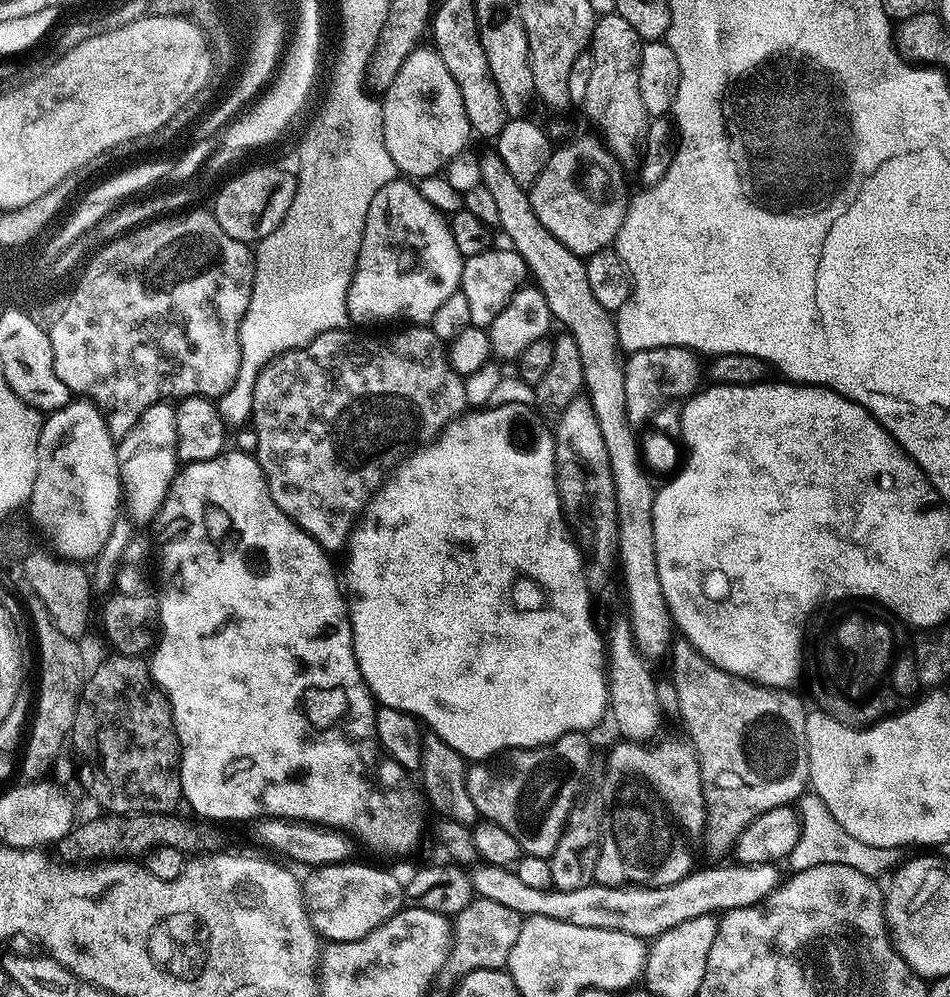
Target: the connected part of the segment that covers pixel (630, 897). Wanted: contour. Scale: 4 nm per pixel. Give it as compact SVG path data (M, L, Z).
M483 862L477 863L471 869L470 877L473 893L479 899L507 906L521 918L545 916L558 922L570 922L574 926L622 930L622 934L655 938L674 926L682 926L682 922L690 922L690 918L723 914L730 910L763 904L764 899L782 883L782 875L780 876L776 869L779 867L775 863L732 864L724 864L718 868L696 866L682 878L678 878L678 882L657 888L615 888L593 882L582 886L582 890L558 890L554 887L533 890L518 879L518 874L511 867L503 868Z

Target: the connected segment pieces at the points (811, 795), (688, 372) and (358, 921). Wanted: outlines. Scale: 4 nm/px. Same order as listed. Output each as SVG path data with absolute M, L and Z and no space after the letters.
M811 790L800 796L796 802L796 811L800 818L800 834L788 859L793 871L813 869L814 866L820 865L842 865L877 879L880 875L887 875L898 868L907 859L908 852L905 848L872 847L868 843L858 841L858 838L839 825L838 820L827 810L826 804Z
M658 346L644 348L640 352L631 353L624 362L624 378L626 380L626 414L633 426L647 425L653 414L665 404L683 401L693 395L701 387L701 357L690 348L678 346Z
M356 863L327 864L317 868L303 885L308 917L316 928L316 935L325 941L341 944L366 938L366 934L382 926L395 912L405 907L402 880L392 872Z

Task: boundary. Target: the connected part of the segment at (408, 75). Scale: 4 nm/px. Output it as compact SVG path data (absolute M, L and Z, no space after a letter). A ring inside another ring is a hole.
M421 46L406 58L398 70L392 84L387 85L384 106L384 141L386 150L390 150L390 158L394 162L397 173L408 178L439 177L456 155L469 147L468 139L474 133L466 118L466 106L462 106L462 94L458 90L458 82L450 70L446 70L446 62L437 54L435 47Z

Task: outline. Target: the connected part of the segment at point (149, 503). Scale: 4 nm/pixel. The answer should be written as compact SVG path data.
M168 402L150 406L140 415L130 434L119 441L116 457L120 463L120 486L126 499L127 513L137 525L151 525L164 505L172 479L178 471L175 407Z

